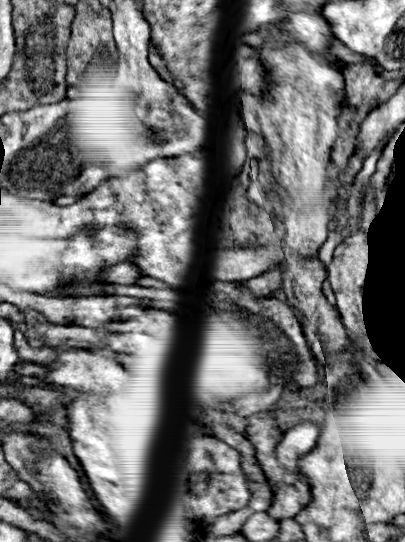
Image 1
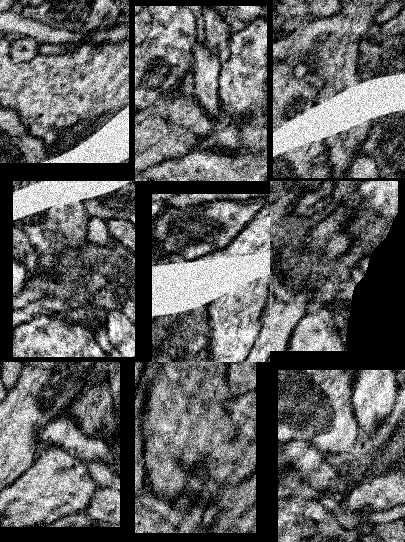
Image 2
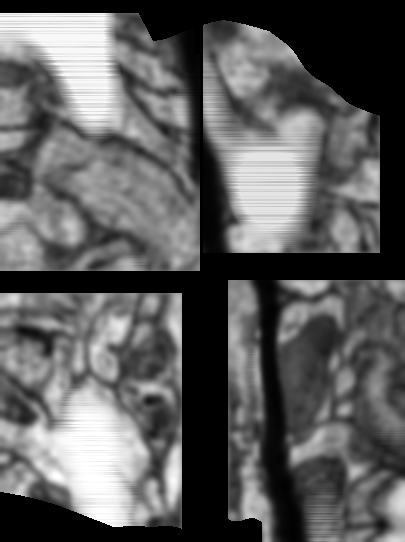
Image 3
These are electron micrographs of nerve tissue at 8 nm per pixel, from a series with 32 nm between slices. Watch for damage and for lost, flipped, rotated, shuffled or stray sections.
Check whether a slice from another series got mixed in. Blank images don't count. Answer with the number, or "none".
none

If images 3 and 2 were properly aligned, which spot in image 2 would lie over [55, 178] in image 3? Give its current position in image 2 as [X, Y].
[158, 106]

